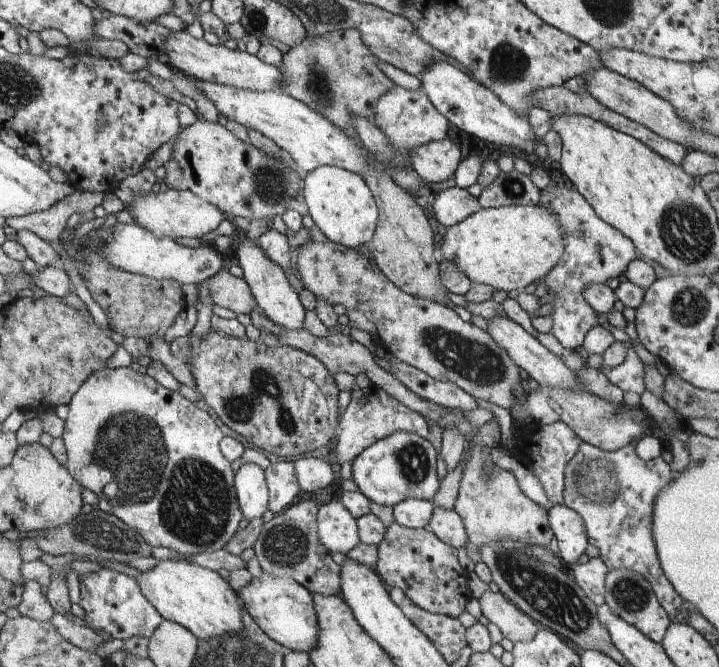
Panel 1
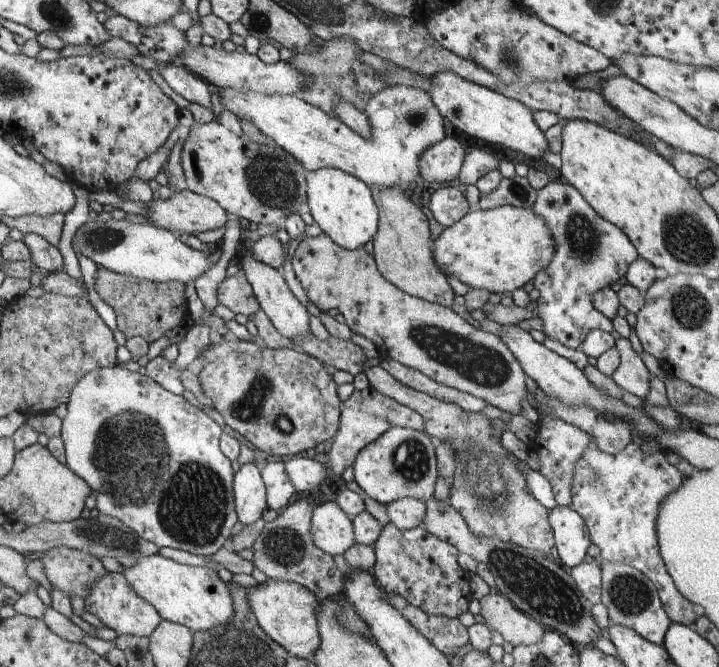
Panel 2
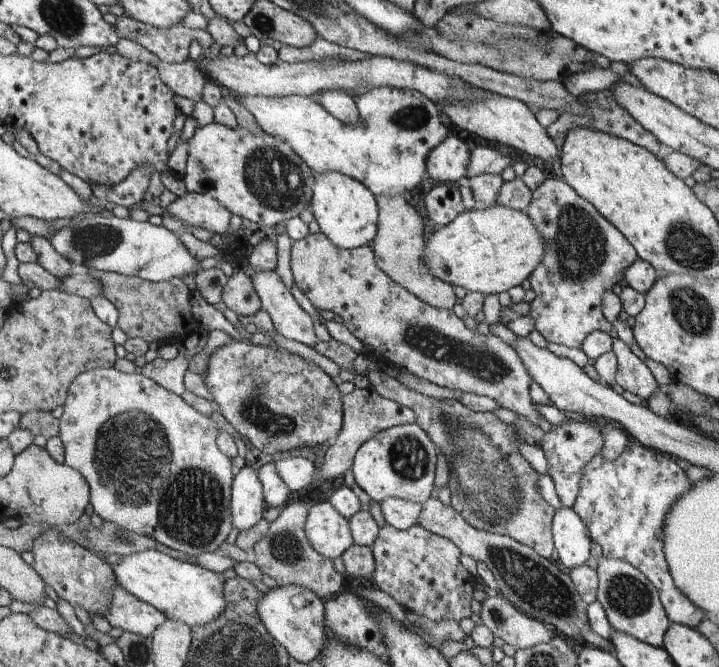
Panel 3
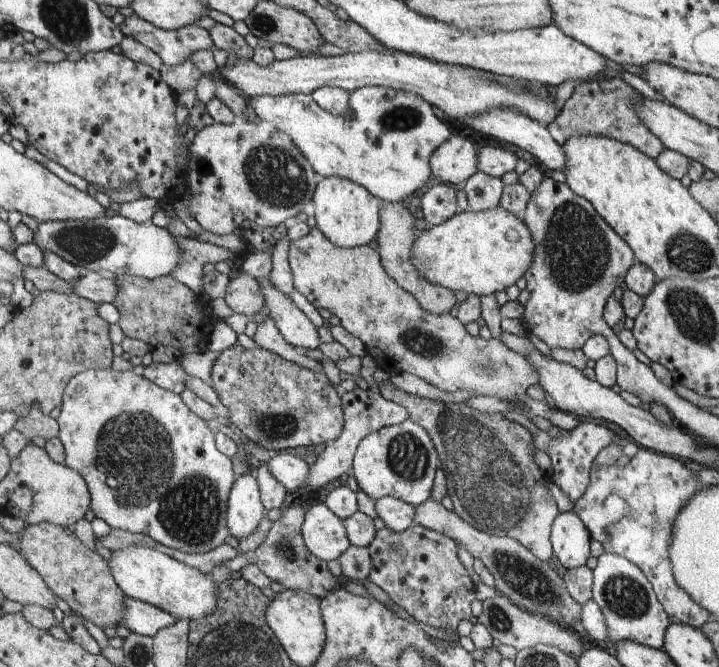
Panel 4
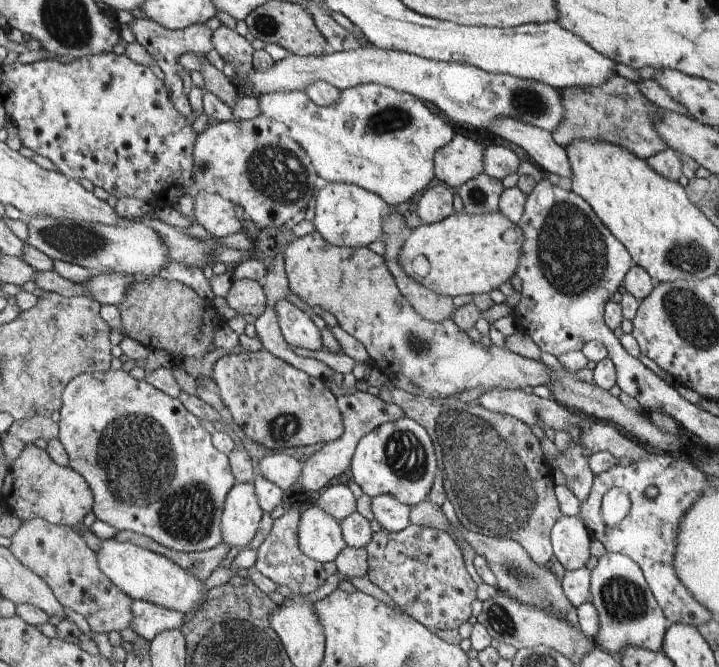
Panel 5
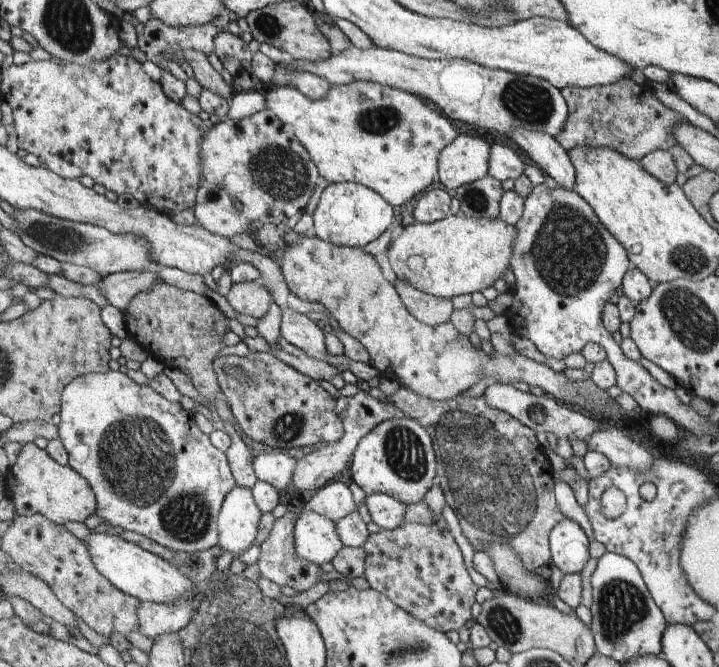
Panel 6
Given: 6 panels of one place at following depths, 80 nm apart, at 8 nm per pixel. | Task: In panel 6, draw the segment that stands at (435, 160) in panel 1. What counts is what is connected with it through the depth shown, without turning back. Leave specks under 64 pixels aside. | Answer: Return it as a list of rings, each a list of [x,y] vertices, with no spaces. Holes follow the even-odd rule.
[[[460,135],[440,154],[437,180],[450,190],[488,175],[488,152],[490,146],[484,139]]]

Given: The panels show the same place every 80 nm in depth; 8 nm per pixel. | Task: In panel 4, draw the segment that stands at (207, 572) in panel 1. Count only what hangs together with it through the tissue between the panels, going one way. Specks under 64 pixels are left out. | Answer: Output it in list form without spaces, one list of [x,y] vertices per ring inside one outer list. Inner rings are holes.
[[[133,545],[125,550],[112,552],[112,558],[107,563],[126,596],[156,605],[156,608],[163,609],[164,612],[170,613],[177,619],[186,619],[188,622],[200,620],[210,615],[218,604],[219,587],[215,583],[212,573],[203,573],[199,568],[184,564],[159,550]]]

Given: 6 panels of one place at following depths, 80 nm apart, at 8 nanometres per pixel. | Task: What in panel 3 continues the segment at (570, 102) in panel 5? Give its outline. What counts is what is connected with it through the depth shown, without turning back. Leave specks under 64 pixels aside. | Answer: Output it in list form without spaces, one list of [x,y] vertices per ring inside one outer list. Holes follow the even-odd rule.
[[[612,87],[604,89],[597,93],[587,93],[584,96],[580,96],[581,101],[584,101],[589,108],[582,115],[574,115],[570,112],[566,112],[563,115],[558,116],[554,123],[546,125],[547,133],[556,146],[560,149],[565,141],[566,132],[568,132],[572,126],[574,127],[590,127],[602,132],[613,134],[614,136],[629,140],[647,151],[653,152],[656,156],[658,150],[660,150],[661,142],[651,133],[648,132],[639,122],[636,122],[627,110],[624,110],[613,97]]]

